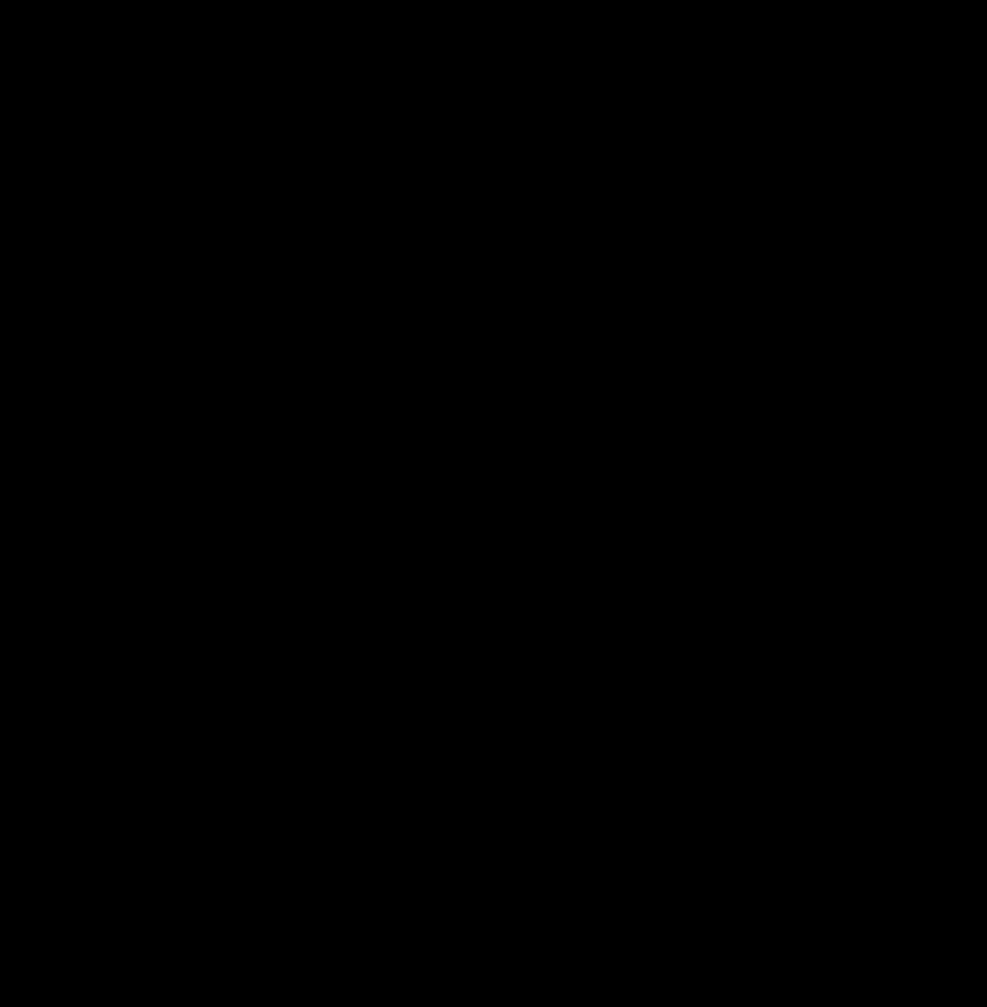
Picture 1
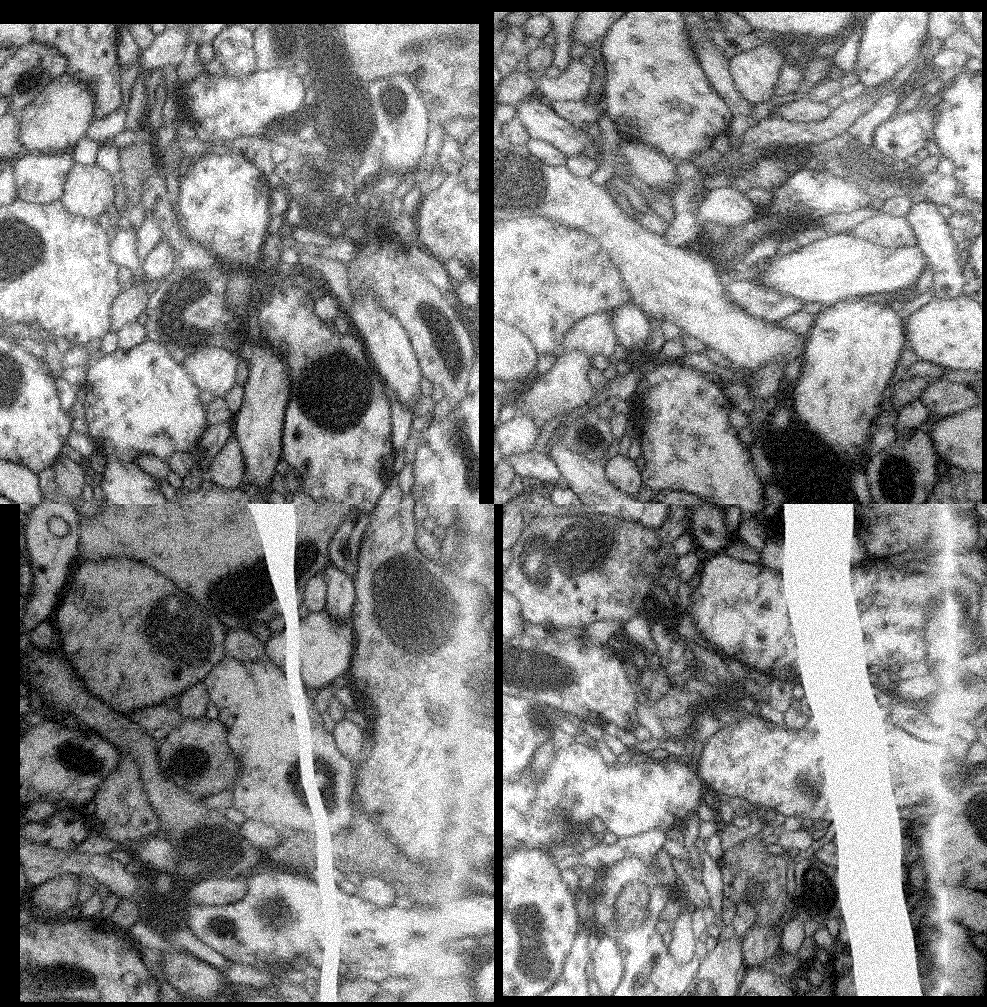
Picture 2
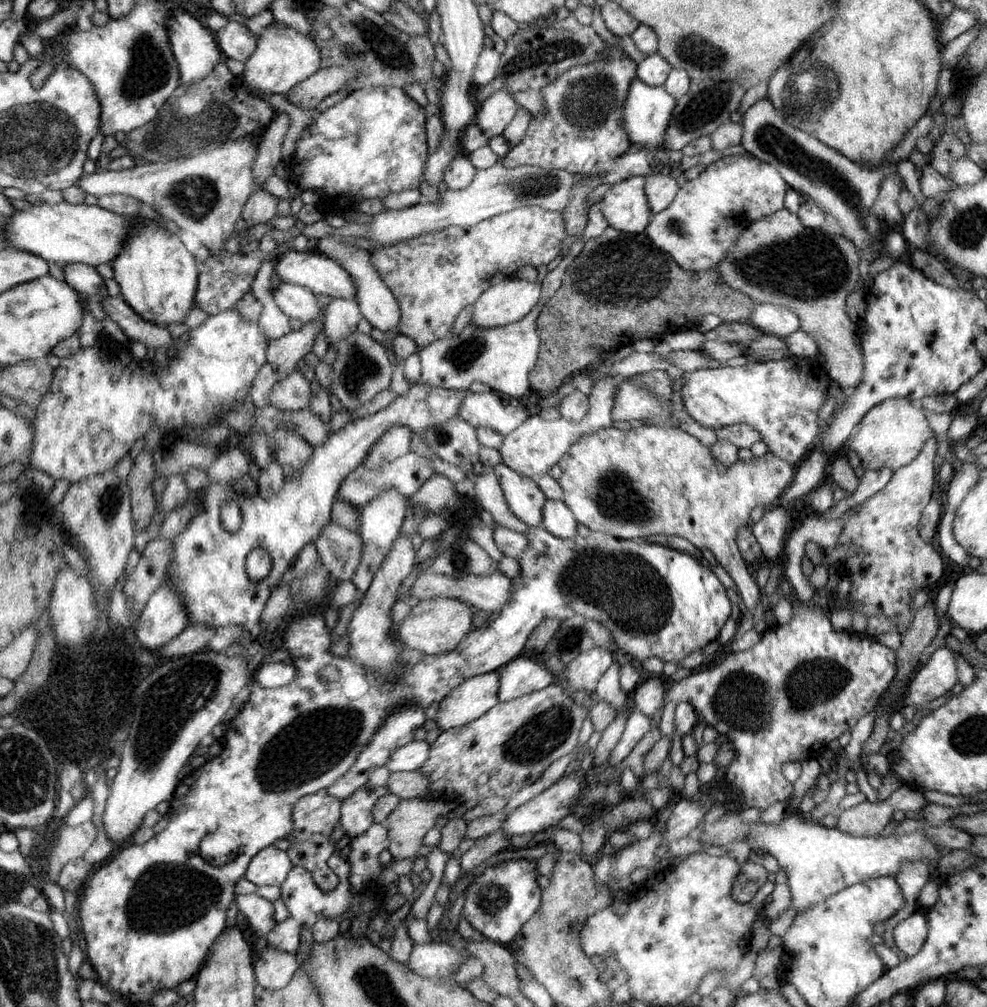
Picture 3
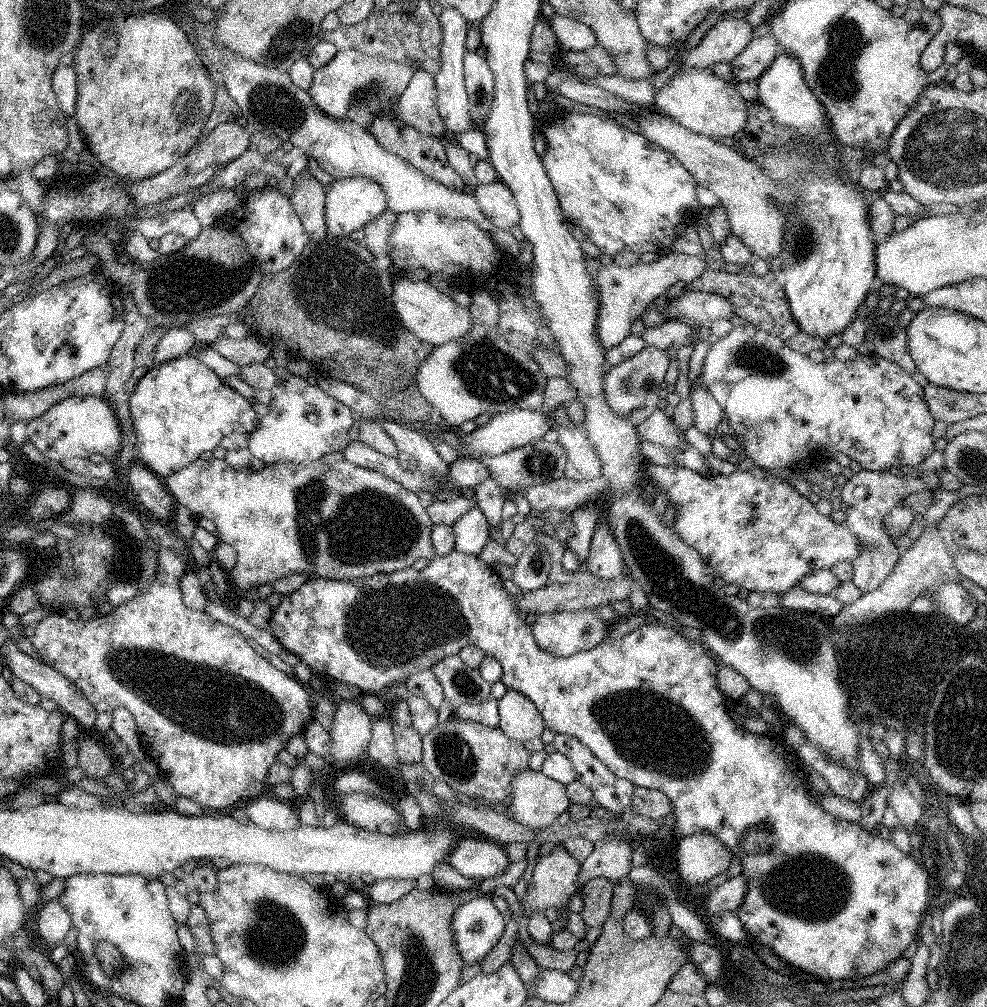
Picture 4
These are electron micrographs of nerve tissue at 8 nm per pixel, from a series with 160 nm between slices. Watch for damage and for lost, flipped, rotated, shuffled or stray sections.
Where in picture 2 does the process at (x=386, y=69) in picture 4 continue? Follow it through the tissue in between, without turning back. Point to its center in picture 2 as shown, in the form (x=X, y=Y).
(x=318, y=650)

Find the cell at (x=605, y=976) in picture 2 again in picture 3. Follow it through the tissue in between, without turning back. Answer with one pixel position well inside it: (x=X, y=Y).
(x=908, y=936)

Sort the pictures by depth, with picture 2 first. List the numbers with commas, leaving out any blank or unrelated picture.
2, 3, 4

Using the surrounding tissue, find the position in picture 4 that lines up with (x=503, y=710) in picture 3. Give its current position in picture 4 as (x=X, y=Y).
(x=497, y=731)

